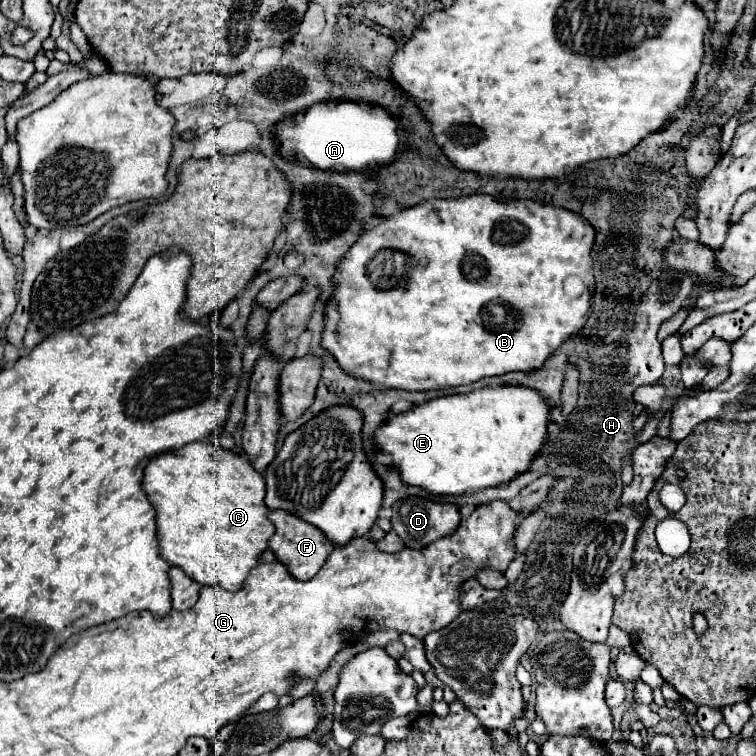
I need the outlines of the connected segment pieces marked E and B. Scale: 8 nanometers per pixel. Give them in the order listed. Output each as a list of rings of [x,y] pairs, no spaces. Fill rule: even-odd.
[[[516,385],[516,387],[486,387],[486,389],[476,389],[476,391],[470,391],[470,393],[462,393],[462,395],[446,395],[446,397],[432,399],[428,403],[416,405],[408,413],[390,415],[386,421],[388,423],[384,423],[374,433],[374,437],[376,437],[376,443],[380,445],[380,449],[394,457],[394,467],[398,469],[404,483],[420,485],[420,487],[436,493],[436,495],[462,495],[462,493],[472,493],[472,491],[482,491],[482,489],[488,489],[488,487],[496,487],[500,483],[512,481],[518,475],[522,475],[524,471],[528,471],[528,467],[532,465],[532,459],[536,457],[536,453],[544,445],[544,437],[548,433],[548,423],[550,423],[550,407],[548,407],[548,403],[544,403],[544,397],[540,395],[540,391],[532,391],[530,387],[520,387],[520,385]]]
[[[470,195],[458,199],[428,199],[410,209],[404,209],[392,217],[386,217],[380,225],[360,235],[354,247],[340,261],[340,269],[334,275],[334,295],[328,301],[326,309],[326,327],[322,335],[322,347],[328,349],[340,367],[354,377],[368,379],[376,387],[394,387],[406,391],[430,391],[430,389],[446,389],[456,385],[468,385],[484,377],[504,375],[510,371],[534,371],[542,367],[554,351],[578,335],[588,321],[590,305],[596,293],[594,285],[594,269],[592,269],[592,247],[594,247],[596,231],[594,227],[578,213],[554,207],[542,201],[532,199],[512,199],[512,201],[496,201],[490,195]],[[394,251],[402,251],[408,255],[408,265],[402,275],[394,275]]]

